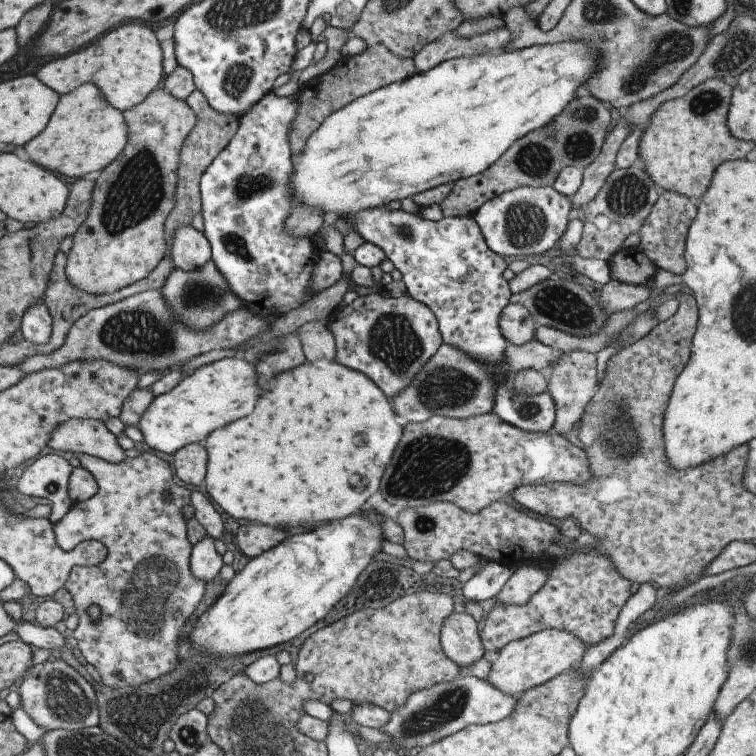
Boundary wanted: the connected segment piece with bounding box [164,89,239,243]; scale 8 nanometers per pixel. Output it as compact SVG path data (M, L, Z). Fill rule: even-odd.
M196 89L187 96L185 100L189 109L194 113L195 126L189 130L189 134L185 136L185 141L180 149L179 164L177 166L177 183L174 193L174 208L167 214L164 222L164 236L167 243L173 238L173 232L177 228L189 226L191 219L196 214L201 214L200 193L198 183L200 177L205 172L205 168L217 157L217 154L225 148L229 140L237 131L239 120L235 114L220 114L209 107L201 92Z

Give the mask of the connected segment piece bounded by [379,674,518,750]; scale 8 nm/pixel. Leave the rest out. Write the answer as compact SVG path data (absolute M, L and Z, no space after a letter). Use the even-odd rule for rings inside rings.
M459 675L455 680L433 684L431 688L421 688L407 696L401 708L395 708L389 713L389 720L379 728L381 734L389 736L389 740L401 748L417 748L418 750L450 736L461 728L470 725L483 725L499 722L507 718L517 704L518 696L507 696L489 686L487 680L481 680L471 675Z

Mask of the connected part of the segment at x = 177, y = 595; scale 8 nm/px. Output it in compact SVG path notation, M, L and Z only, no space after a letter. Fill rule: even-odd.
M71 452L79 460L97 486L97 492L88 500L71 504L69 510L53 522L55 544L62 552L85 540L96 540L107 549L105 560L97 566L73 566L64 589L73 599L75 614L79 619L72 638L83 660L99 673L100 682L109 688L141 686L175 666L175 650L179 644L179 626L191 616L205 591L205 582L191 576L189 558L191 544L186 538L186 520L181 508L189 503L189 490L173 482L169 464L149 452L125 458L119 464L109 464L101 458ZM167 490L169 498L163 500L161 491Z

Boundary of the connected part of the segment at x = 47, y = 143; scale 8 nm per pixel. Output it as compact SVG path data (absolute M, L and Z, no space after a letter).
M83 84L71 94L59 96L57 108L51 114L51 124L31 138L21 149L21 155L30 162L59 172L69 178L101 171L121 153L127 142L127 124L121 111L105 102L93 84Z

